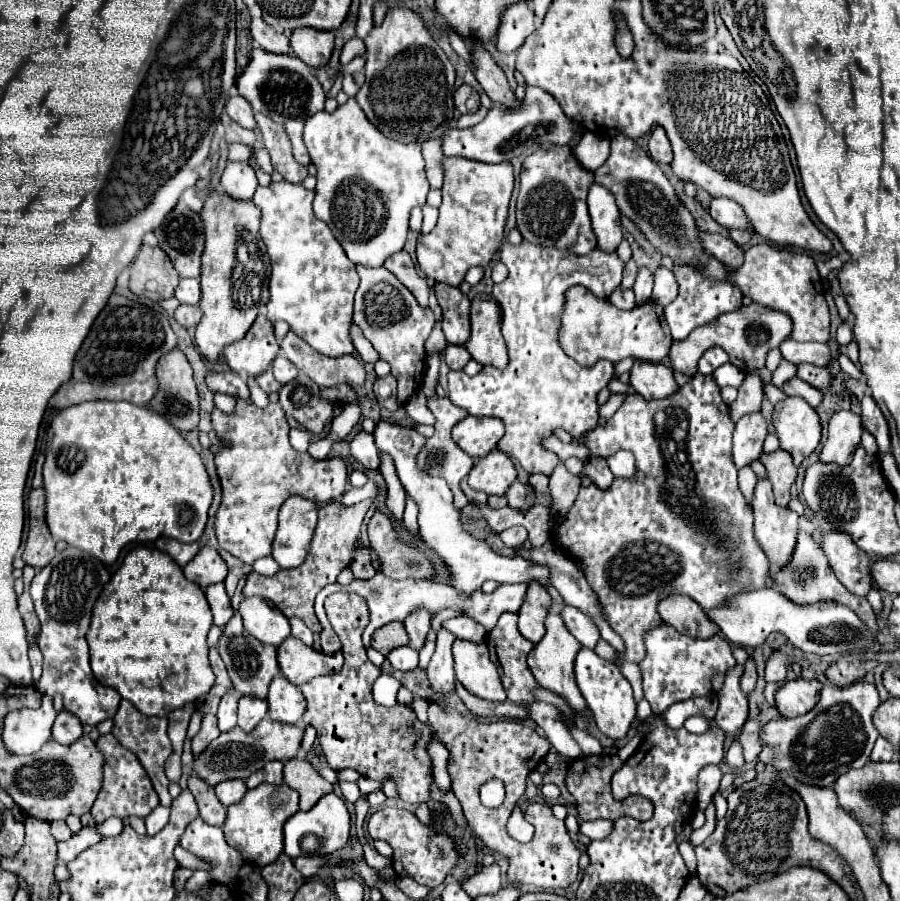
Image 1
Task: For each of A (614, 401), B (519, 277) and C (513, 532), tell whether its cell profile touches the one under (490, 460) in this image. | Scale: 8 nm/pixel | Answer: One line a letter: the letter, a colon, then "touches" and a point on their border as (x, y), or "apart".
A: apart
B: touches (505, 453)
C: apart

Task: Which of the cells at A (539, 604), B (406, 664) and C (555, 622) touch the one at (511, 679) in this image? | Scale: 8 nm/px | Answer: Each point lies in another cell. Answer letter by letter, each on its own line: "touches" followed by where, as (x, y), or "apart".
A: touches (521, 633)
B: apart
C: touches (530, 669)

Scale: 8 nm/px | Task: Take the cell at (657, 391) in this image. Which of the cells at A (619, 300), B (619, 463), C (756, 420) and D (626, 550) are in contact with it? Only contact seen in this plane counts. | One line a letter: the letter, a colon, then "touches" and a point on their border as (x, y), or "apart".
A: apart
B: apart
C: apart
D: touches (653, 399)

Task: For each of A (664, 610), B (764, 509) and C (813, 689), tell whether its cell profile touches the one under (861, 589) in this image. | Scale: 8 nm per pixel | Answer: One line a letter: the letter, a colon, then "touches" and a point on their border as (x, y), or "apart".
A: apart
B: apart
C: apart

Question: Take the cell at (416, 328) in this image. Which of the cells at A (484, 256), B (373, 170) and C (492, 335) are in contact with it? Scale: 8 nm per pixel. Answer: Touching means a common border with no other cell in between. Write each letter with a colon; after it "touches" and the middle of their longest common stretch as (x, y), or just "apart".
A: apart
B: touches (369, 266)
C: apart

